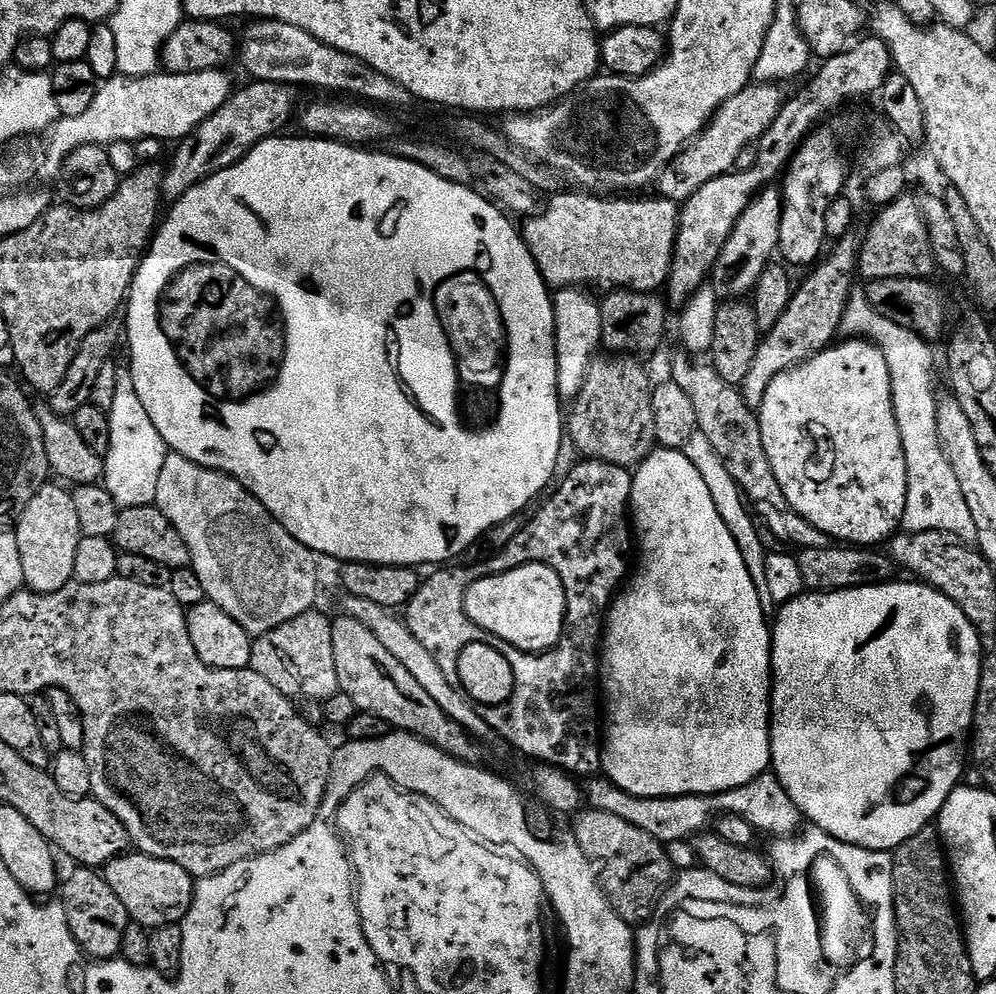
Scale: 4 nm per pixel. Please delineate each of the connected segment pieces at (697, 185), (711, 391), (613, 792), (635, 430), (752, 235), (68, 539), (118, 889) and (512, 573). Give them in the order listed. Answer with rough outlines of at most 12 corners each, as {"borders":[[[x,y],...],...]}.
{"borders":[[[776,82],[734,94],[661,172],[683,202],[733,171],[786,99]],[[711,362],[671,379],[744,496],[797,549],[830,537],[789,508],[757,409]],[[771,771],[711,796],[635,796],[589,779],[591,807],[665,846],[725,812],[777,838],[802,815]],[[600,354],[571,401],[584,458],[639,466],[657,447],[654,380]],[[769,186],[738,218],[710,277],[747,297],[780,246],[784,197]],[[45,484],[15,521],[24,583],[73,583],[75,500]],[[129,850],[102,874],[129,921],[149,930],[184,917],[197,881]],[[538,562],[479,579],[473,624],[524,652],[563,636],[560,575]]]}

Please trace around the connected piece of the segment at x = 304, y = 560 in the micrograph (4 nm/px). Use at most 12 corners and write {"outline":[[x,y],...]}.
{"outline":[[169,454],[155,507],[253,637],[313,611],[317,553],[242,482]]}

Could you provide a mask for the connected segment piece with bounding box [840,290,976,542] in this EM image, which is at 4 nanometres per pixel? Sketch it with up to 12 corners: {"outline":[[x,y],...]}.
{"outline":[[853,291],[840,323],[890,366],[909,532],[975,541],[938,432],[933,345]]}

